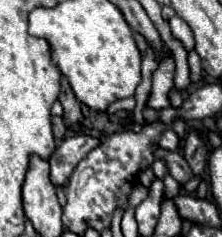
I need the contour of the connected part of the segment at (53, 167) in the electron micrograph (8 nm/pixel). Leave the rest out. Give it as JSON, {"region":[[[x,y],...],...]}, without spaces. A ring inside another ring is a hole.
{"region":[[[74,134],[74,136],[66,138],[48,160],[50,162],[50,180],[56,186],[66,186],[76,164],[98,144],[100,142],[96,138],[84,136],[84,134]]]}

